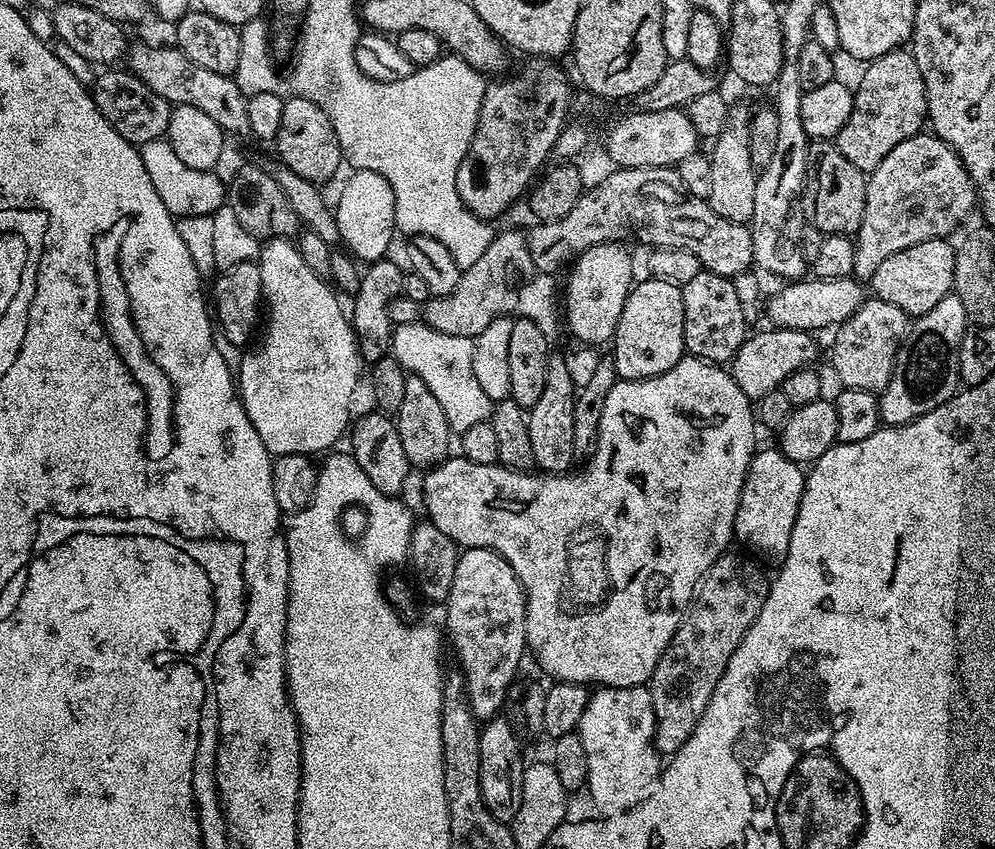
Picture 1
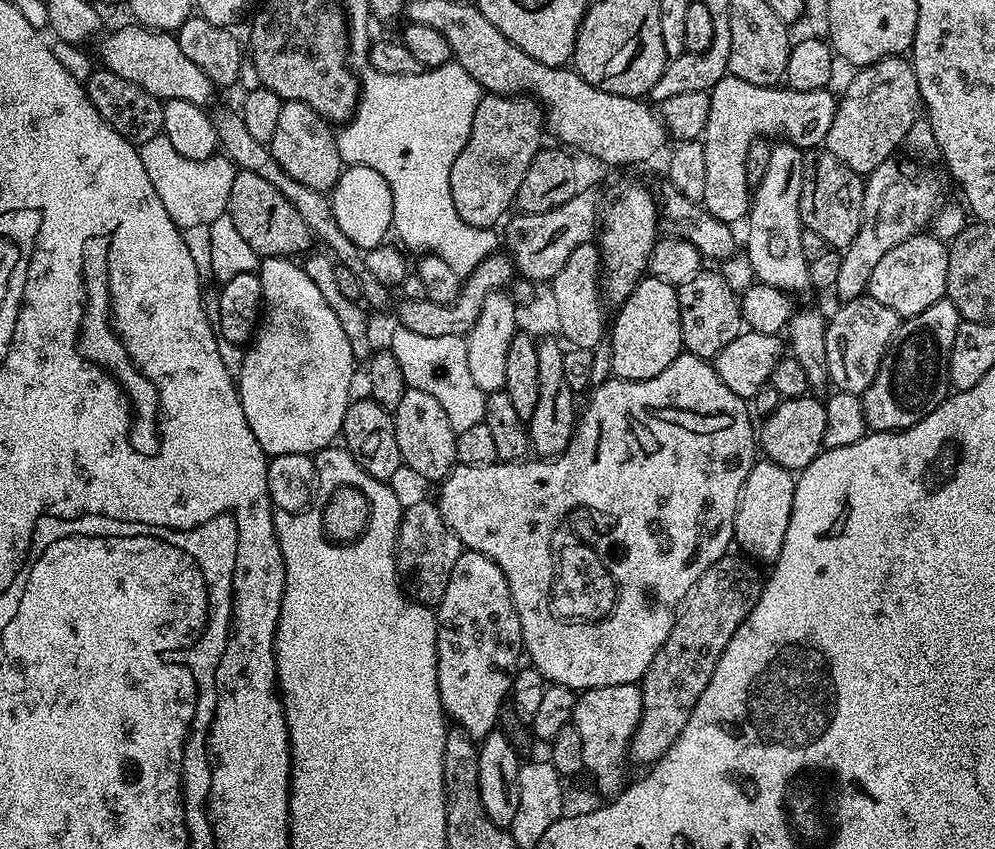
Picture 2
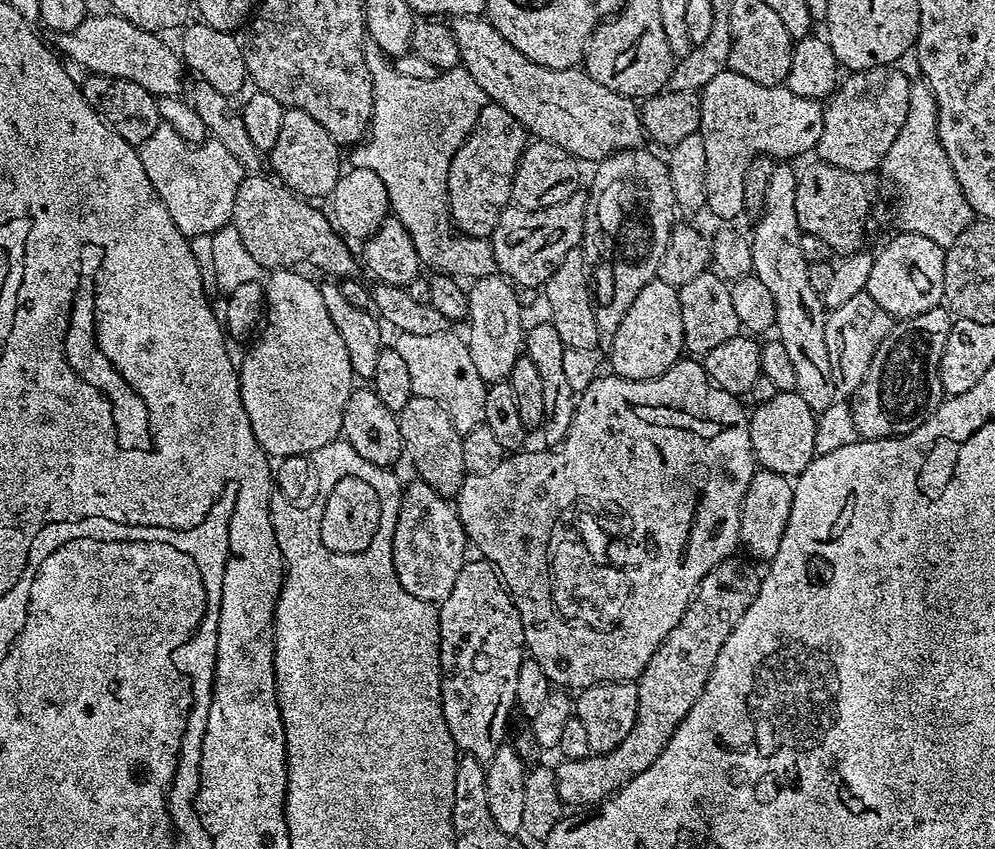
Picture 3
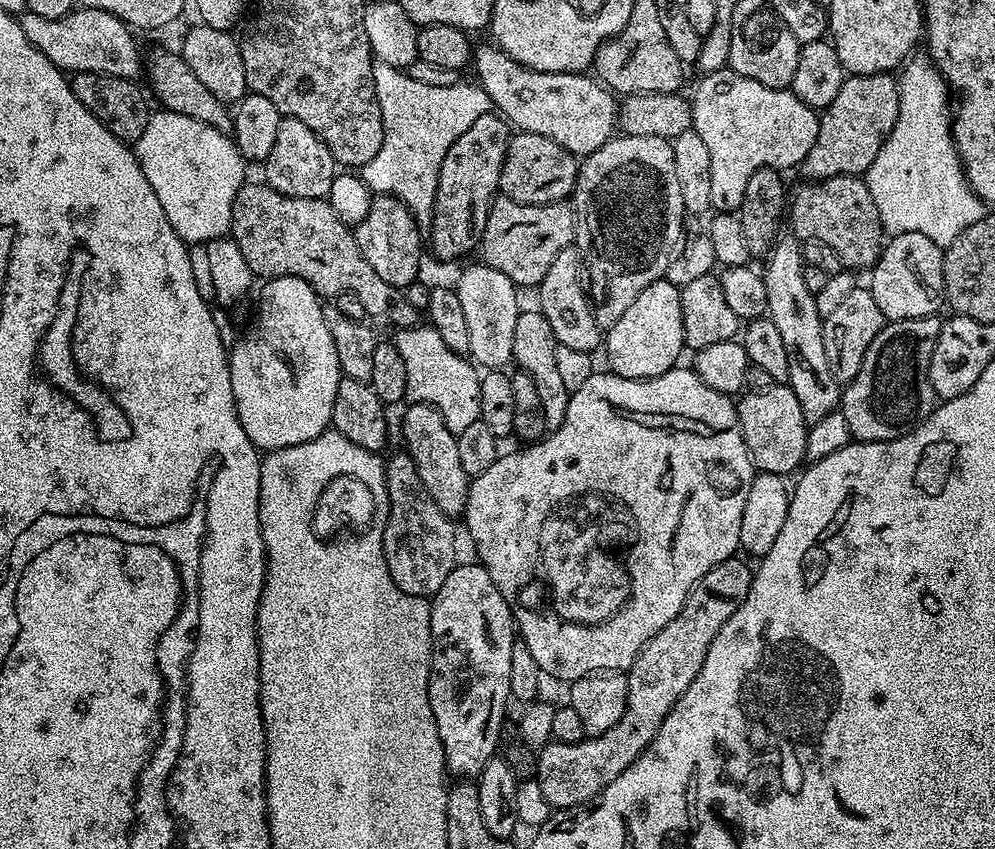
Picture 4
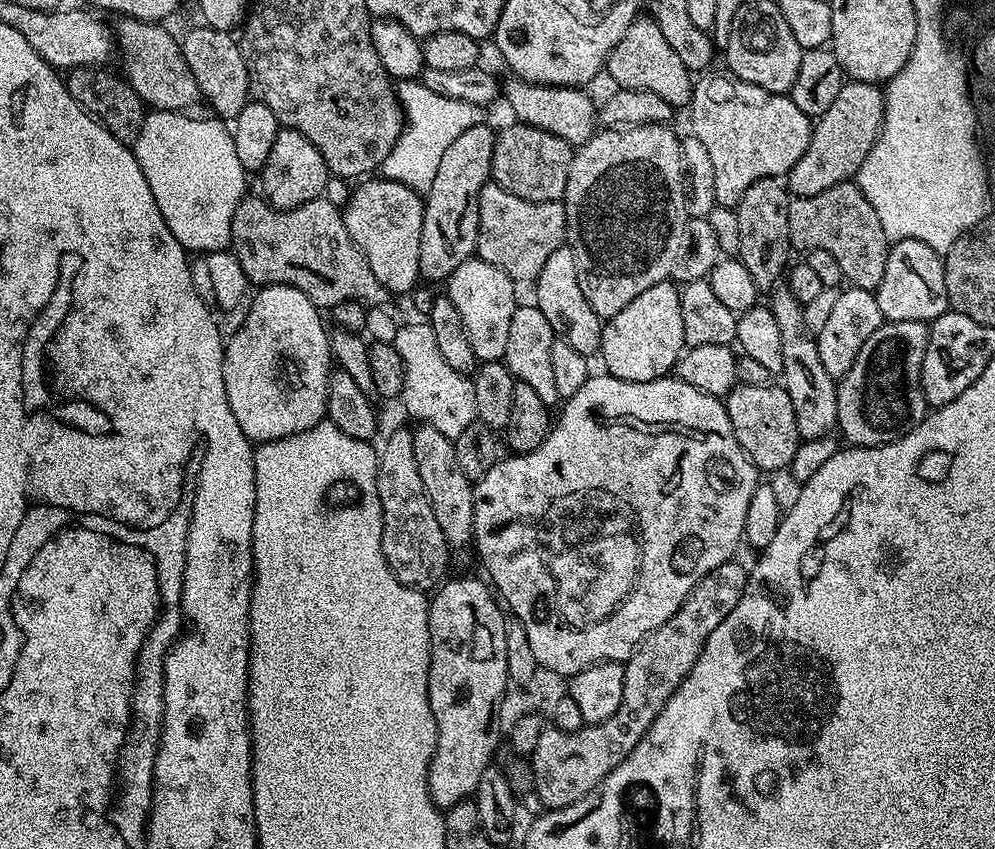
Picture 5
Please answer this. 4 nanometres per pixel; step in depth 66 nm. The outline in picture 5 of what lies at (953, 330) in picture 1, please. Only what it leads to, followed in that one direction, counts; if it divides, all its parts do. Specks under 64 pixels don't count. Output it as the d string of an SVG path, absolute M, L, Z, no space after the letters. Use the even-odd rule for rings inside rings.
M890 320L862 342L854 366L839 377L836 385L838 432L848 439L845 441L849 445L873 448L889 444L924 420L930 405L920 388L920 375L922 358L926 358L928 330L929 325L922 320Z

